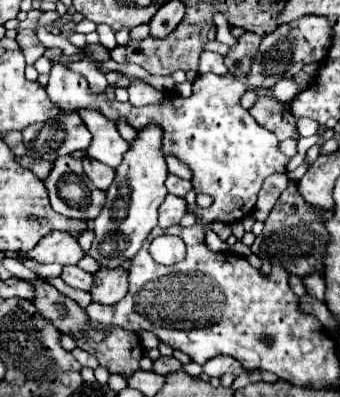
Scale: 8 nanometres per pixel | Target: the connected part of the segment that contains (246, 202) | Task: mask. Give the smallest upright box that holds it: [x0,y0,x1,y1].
[46,62,288,222]

